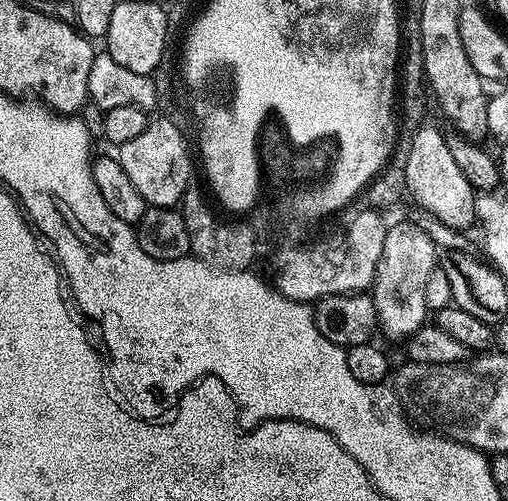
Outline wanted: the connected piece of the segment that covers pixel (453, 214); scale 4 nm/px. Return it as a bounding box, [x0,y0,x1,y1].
[405,131,476,229]

